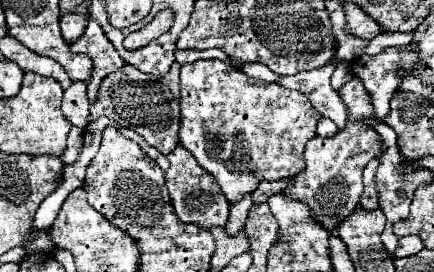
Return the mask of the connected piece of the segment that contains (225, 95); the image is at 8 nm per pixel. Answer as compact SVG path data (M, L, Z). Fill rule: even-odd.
M217 59L195 61L181 67L181 127L179 141L193 153L197 163L209 171L219 183L225 197L233 203L245 193L253 193L261 181L277 181L297 175L305 167L303 147L315 137L317 111L313 111L309 99L299 91L285 89L277 83L257 83L239 69L225 65Z

